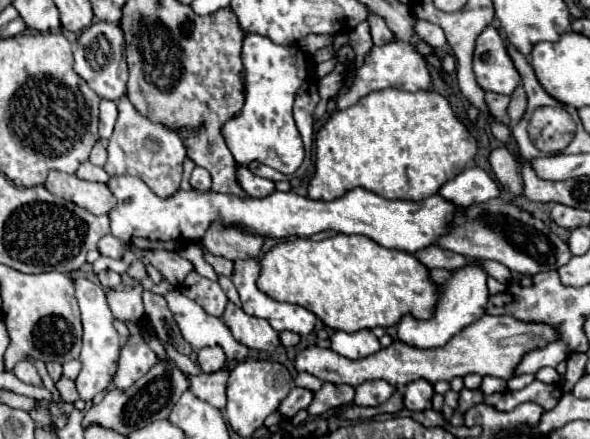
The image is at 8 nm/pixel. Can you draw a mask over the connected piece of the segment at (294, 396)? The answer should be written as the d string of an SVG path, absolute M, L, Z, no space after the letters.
M292 387L292 391L288 393L288 397L280 403L278 411L284 419L292 419L300 409L308 409L308 405L312 403L314 393L300 389L300 387Z

